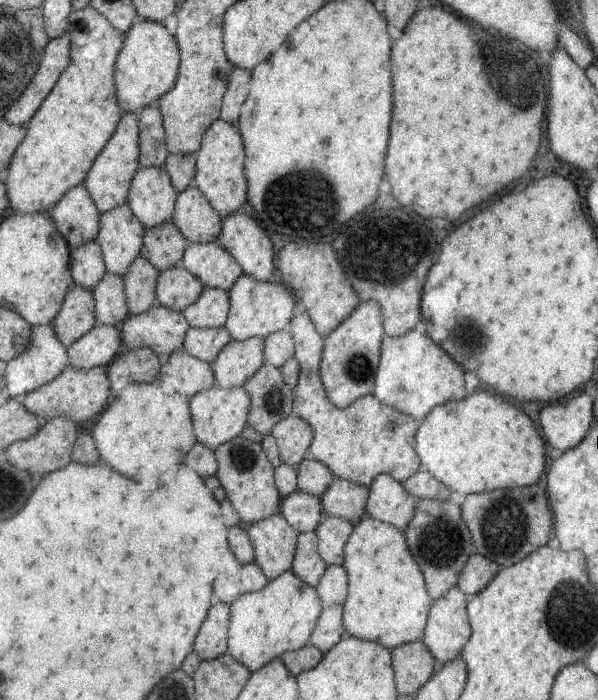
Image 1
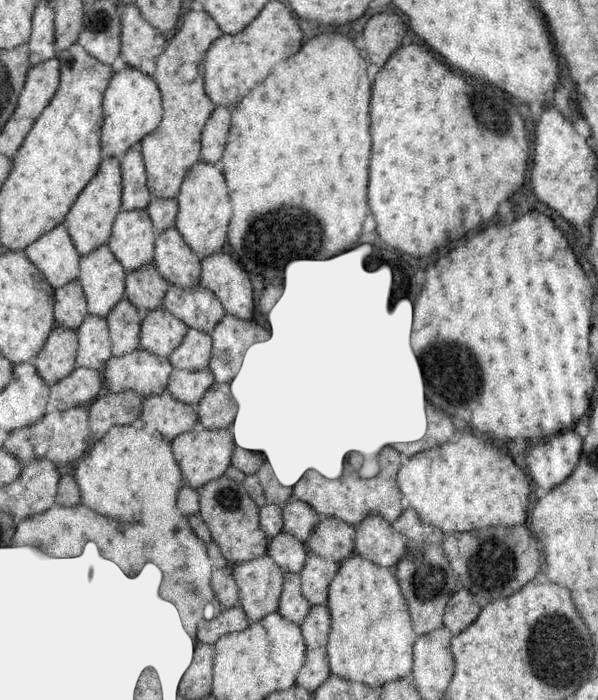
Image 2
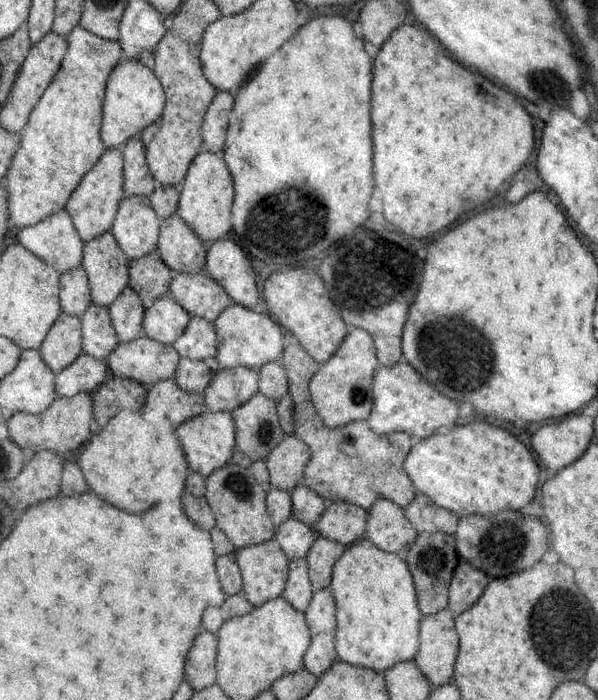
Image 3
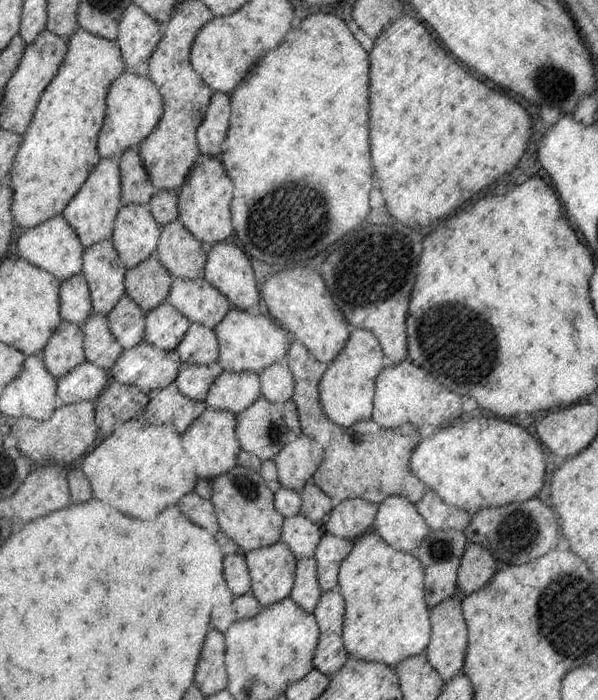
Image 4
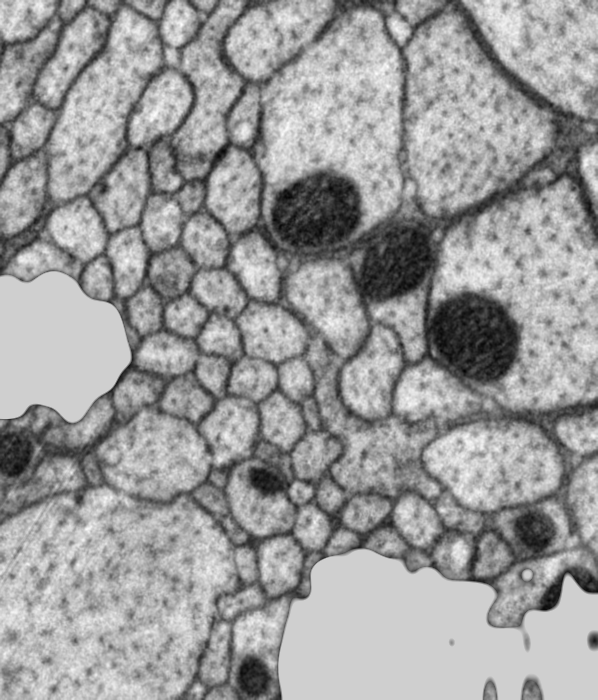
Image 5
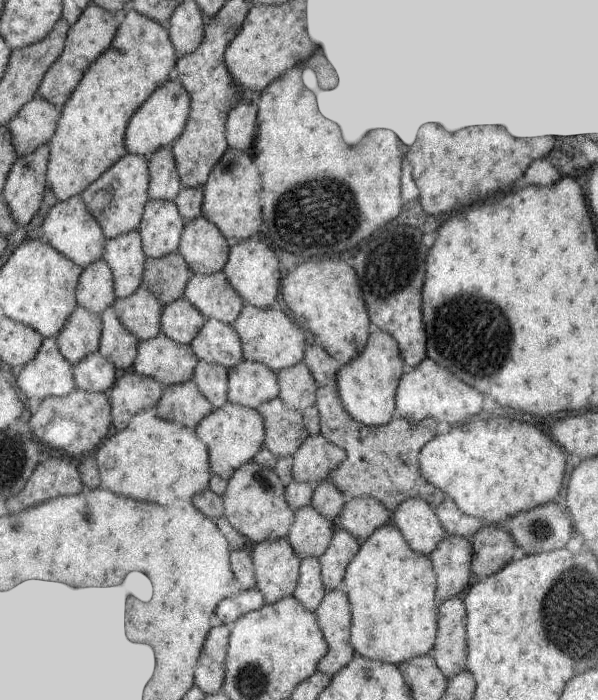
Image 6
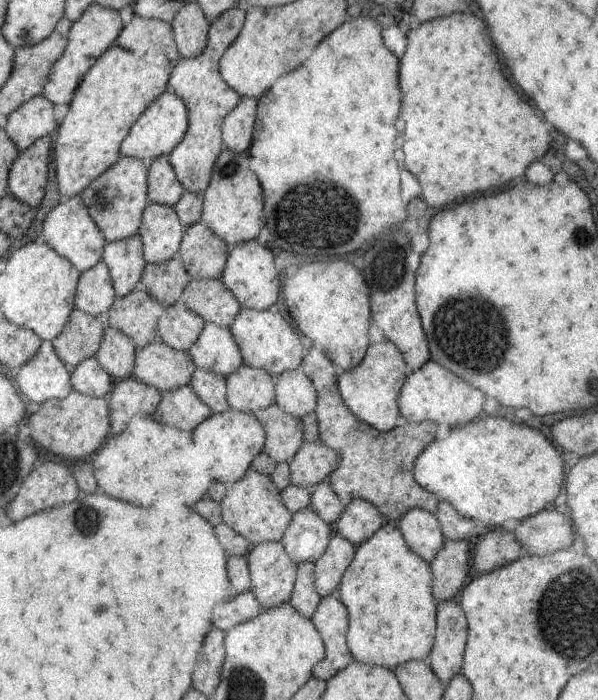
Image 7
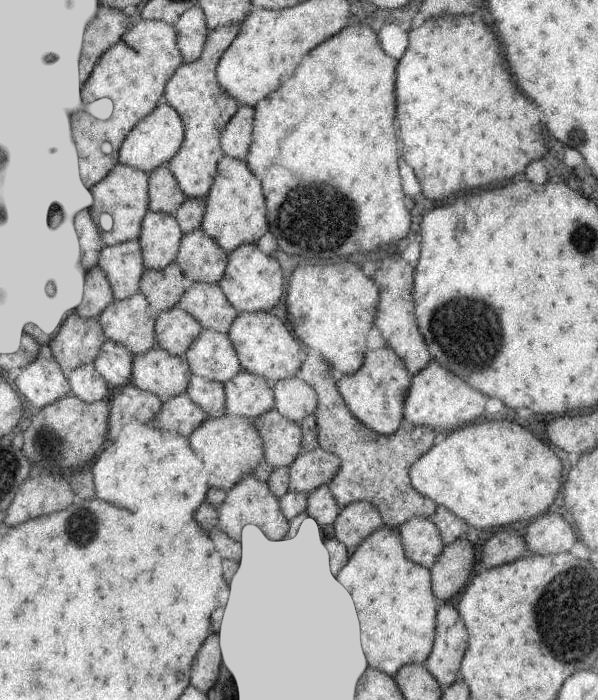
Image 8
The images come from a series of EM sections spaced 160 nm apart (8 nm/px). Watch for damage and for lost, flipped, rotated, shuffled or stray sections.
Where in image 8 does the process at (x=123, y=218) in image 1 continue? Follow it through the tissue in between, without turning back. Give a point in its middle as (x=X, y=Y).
(x=123, y=264)

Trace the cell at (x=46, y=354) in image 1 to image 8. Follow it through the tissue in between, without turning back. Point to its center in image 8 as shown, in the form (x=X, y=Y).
(x=42, y=381)

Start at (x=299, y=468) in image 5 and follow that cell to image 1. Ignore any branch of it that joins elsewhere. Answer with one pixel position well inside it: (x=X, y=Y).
(x=293, y=435)

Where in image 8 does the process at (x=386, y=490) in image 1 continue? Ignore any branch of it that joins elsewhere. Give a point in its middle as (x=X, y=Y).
(x=420, y=538)

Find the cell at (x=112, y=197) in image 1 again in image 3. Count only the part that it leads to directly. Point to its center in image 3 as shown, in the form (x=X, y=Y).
(x=93, y=204)

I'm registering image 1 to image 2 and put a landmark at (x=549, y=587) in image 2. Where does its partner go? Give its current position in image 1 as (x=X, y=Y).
(x=568, y=551)

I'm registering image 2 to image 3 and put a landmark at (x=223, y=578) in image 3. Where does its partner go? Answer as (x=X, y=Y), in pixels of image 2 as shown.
(x=222, y=597)

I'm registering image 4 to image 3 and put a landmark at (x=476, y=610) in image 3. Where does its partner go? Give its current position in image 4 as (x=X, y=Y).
(x=484, y=599)

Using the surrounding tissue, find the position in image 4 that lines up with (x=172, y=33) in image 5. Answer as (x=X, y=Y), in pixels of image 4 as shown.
(x=140, y=51)

